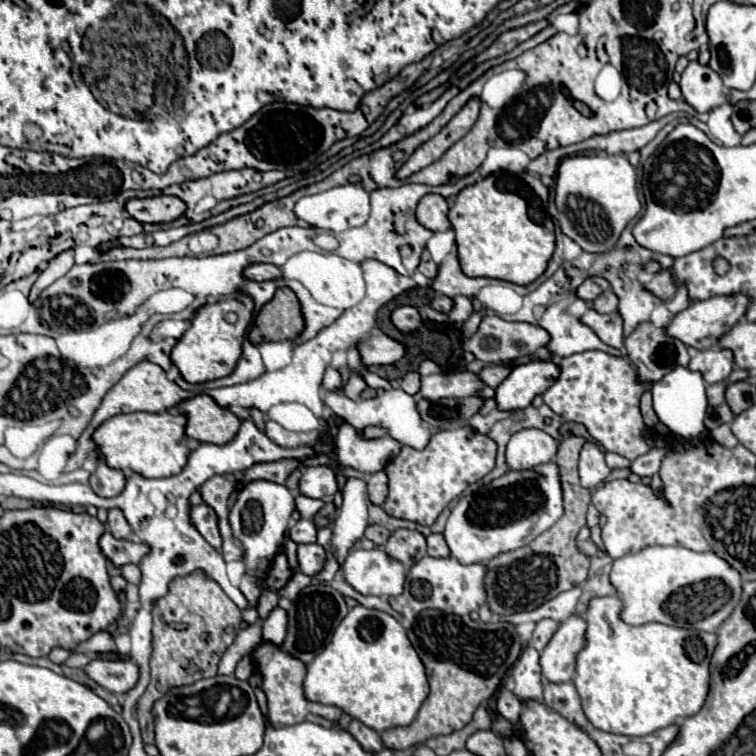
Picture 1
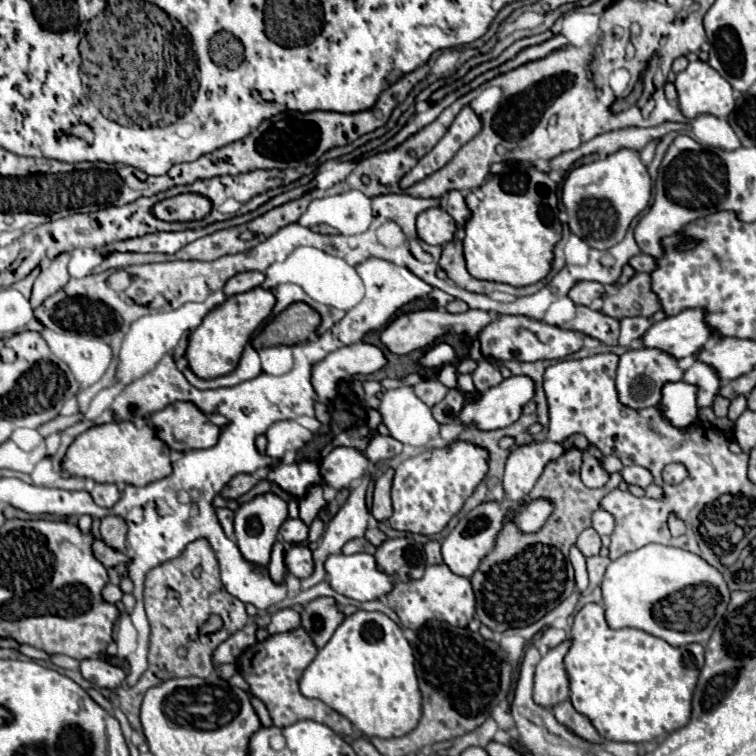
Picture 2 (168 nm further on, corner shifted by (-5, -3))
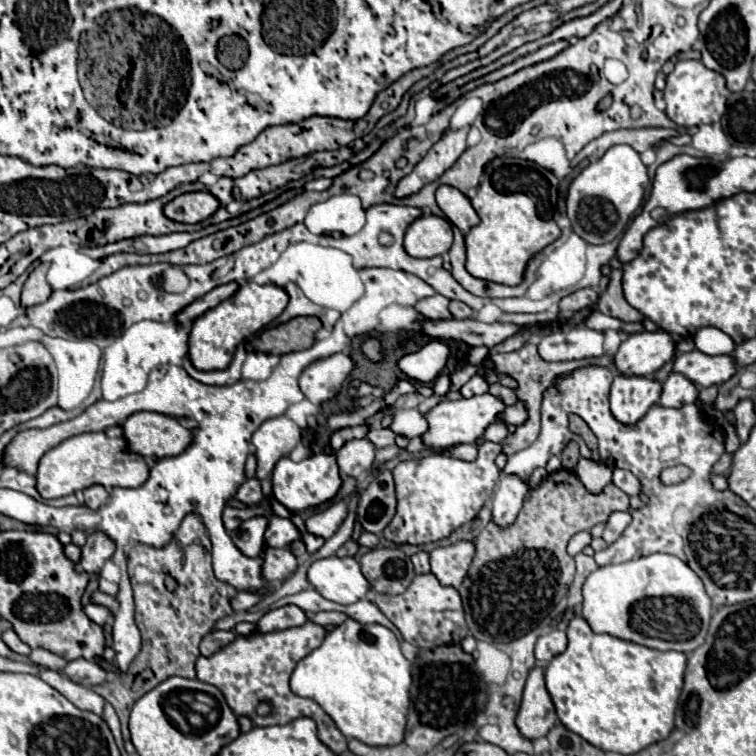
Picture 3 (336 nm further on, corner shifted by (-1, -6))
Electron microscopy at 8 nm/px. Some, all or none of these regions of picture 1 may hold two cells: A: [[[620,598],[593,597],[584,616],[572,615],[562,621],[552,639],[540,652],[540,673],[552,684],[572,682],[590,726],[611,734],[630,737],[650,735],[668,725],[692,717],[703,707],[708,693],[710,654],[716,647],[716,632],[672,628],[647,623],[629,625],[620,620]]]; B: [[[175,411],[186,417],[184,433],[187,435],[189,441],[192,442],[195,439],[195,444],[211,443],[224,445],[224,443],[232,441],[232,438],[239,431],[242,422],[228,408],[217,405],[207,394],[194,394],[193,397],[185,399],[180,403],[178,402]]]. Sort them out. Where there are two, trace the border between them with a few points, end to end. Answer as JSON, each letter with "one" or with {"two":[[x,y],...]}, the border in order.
{"A":{"two":[[583,617],[586,629],[583,634],[583,645],[575,654],[575,668],[572,681]]},"B":"one"}

